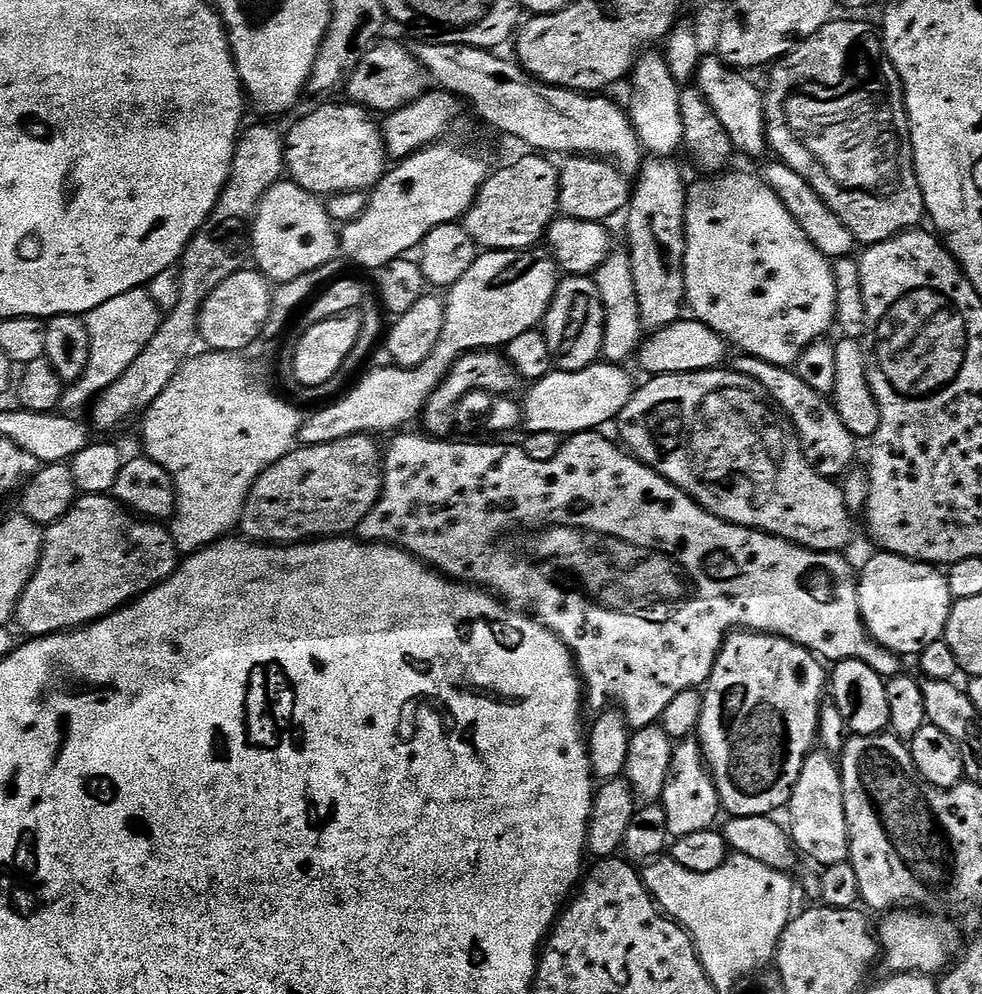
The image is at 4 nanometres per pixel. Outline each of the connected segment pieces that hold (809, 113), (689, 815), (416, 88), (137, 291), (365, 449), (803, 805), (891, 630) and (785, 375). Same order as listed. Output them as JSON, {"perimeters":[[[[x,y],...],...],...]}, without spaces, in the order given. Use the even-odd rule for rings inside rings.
{"perimeters":[[[[833,18],[823,24],[809,40],[792,49],[787,56],[779,61],[778,66],[771,69],[772,77],[768,80],[768,92],[764,96],[764,121],[768,124],[768,146],[774,153],[775,159],[781,164],[790,166],[794,174],[806,178],[806,182],[818,193],[823,200],[842,218],[846,230],[854,234],[857,245],[867,246],[886,242],[894,238],[899,232],[910,232],[921,227],[925,223],[924,195],[920,189],[920,183],[916,177],[916,163],[912,157],[912,133],[908,131],[908,110],[904,106],[904,85],[900,83],[900,76],[896,67],[888,60],[888,54],[884,51],[884,42],[879,31],[876,32],[868,24],[860,20],[839,20]]],[[[688,738],[675,745],[670,776],[664,787],[662,803],[666,810],[669,837],[679,838],[717,827],[716,819],[722,816],[720,795],[716,783],[712,781],[712,773],[708,771],[708,766],[704,762],[701,745],[695,739]]],[[[386,40],[377,42],[369,48],[367,54],[356,63],[346,85],[347,99],[373,114],[397,112],[399,108],[413,104],[430,88],[428,71],[420,65],[415,51],[411,47],[403,48],[392,40]]],[[[147,287],[135,288],[126,294],[118,294],[118,298],[110,298],[110,302],[102,302],[94,310],[86,313],[84,325],[90,334],[90,350],[88,361],[75,384],[64,389],[60,399],[59,411],[64,414],[76,414],[79,408],[87,409],[101,392],[105,392],[130,367],[130,362],[146,350],[150,338],[158,330],[162,319],[162,311],[156,305],[154,297],[148,293]]],[[[365,434],[362,436],[347,436],[341,440],[335,440],[329,444],[310,444],[307,446],[297,447],[288,455],[281,458],[277,464],[271,464],[266,471],[261,474],[254,482],[254,486],[250,490],[250,494],[244,503],[244,513],[240,515],[238,525],[239,531],[247,539],[258,544],[271,544],[273,546],[287,546],[290,544],[299,544],[301,542],[311,542],[317,538],[340,538],[345,534],[352,534],[359,529],[362,518],[366,518],[366,514],[370,514],[370,510],[378,502],[380,491],[384,489],[384,474],[382,471],[382,452],[381,449],[376,449],[376,444],[371,435]]],[[[814,750],[808,755],[802,774],[786,805],[787,812],[786,824],[790,829],[793,845],[803,855],[805,852],[814,863],[820,864],[819,866],[842,864],[849,859],[844,787],[840,777],[840,765],[833,753]]],[[[883,550],[875,553],[858,572],[858,587],[860,590],[860,608],[864,611],[864,626],[868,635],[882,648],[895,652],[902,658],[915,657],[926,646],[943,640],[948,629],[948,619],[952,614],[954,597],[948,577],[939,567],[921,564],[918,560],[908,560],[904,556],[895,556],[892,552]]],[[[737,355],[735,371],[761,384],[767,392],[767,397],[791,420],[797,436],[800,437],[800,447],[804,450],[806,459],[814,465],[816,472],[829,478],[840,478],[853,467],[856,460],[857,437],[842,426],[842,418],[838,418],[838,410],[829,397],[818,390],[810,390],[802,378],[791,367],[783,364],[771,364],[753,356]]]]}

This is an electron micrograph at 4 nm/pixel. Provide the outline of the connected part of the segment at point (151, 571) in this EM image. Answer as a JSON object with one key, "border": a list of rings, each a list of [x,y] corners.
{"border":[[[81,495],[62,519],[47,525],[40,560],[16,604],[15,623],[28,638],[83,628],[167,580],[177,563],[177,546],[163,523],[137,518],[111,495]]]}

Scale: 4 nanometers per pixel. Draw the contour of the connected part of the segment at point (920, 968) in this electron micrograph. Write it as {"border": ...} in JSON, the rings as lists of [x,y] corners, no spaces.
{"border":[[[893,910],[881,920],[884,921],[880,928],[878,924],[878,948],[882,953],[882,964],[884,960],[889,973],[915,972],[935,977],[961,955],[960,932],[948,921],[951,919],[943,915],[925,914],[920,910]]]}

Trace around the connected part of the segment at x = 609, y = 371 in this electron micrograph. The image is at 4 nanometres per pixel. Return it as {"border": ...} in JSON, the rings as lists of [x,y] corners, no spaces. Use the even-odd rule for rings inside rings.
{"border":[[[597,362],[573,372],[553,370],[550,375],[535,381],[522,399],[525,433],[549,431],[561,438],[577,436],[579,432],[595,432],[617,419],[620,411],[630,402],[634,391],[632,376],[627,367]]]}

